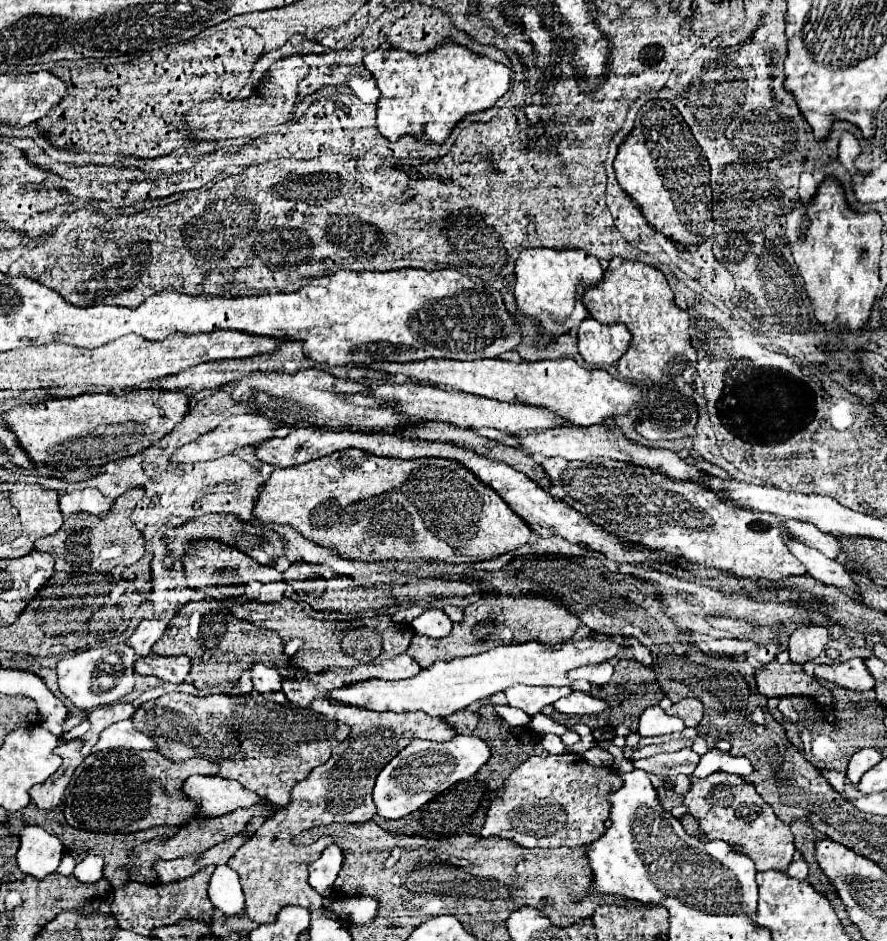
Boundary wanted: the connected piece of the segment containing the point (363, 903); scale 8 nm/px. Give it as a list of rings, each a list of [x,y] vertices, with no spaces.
[[[358,896],[358,898],[328,898],[324,904],[340,918],[354,922],[354,924],[368,924],[378,914],[378,902],[370,896]]]

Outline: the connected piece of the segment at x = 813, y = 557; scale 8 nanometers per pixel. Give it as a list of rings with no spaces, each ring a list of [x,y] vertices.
[[[788,542],[788,546],[792,546],[792,554],[796,554],[796,558],[808,568],[808,574],[824,584],[830,584],[830,586],[836,586],[840,590],[844,590],[846,594],[854,594],[858,592],[858,586],[856,582],[852,580],[850,572],[838,564],[836,560],[830,560],[830,558],[824,558],[824,554],[820,554],[818,550],[814,548],[808,548],[800,542]]]

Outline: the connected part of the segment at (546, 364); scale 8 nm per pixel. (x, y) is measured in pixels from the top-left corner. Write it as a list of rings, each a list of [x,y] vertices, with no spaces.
[[[500,358],[492,360],[420,360],[420,362],[372,362],[366,368],[374,368],[396,376],[402,380],[414,380],[420,384],[436,384],[436,386],[450,386],[460,392],[478,394],[486,398],[496,398],[504,402],[524,402],[530,406],[544,406],[578,426],[594,426],[600,424],[608,416],[626,414],[632,404],[640,400],[640,388],[626,384],[622,380],[612,378],[606,370],[586,370],[580,368],[572,358],[560,360],[540,360],[540,362],[508,362]]]

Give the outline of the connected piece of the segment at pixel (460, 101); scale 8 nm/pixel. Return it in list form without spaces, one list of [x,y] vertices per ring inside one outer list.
[[[444,44],[420,56],[404,54],[404,50],[374,50],[372,54],[364,56],[364,66],[376,78],[376,86],[380,90],[376,126],[380,134],[390,142],[396,142],[402,136],[414,136],[424,138],[428,144],[444,144],[460,120],[464,120],[468,114],[494,108],[496,100],[500,100],[510,88],[510,70],[504,64],[492,62],[486,56],[472,54],[468,48],[458,44]]]

